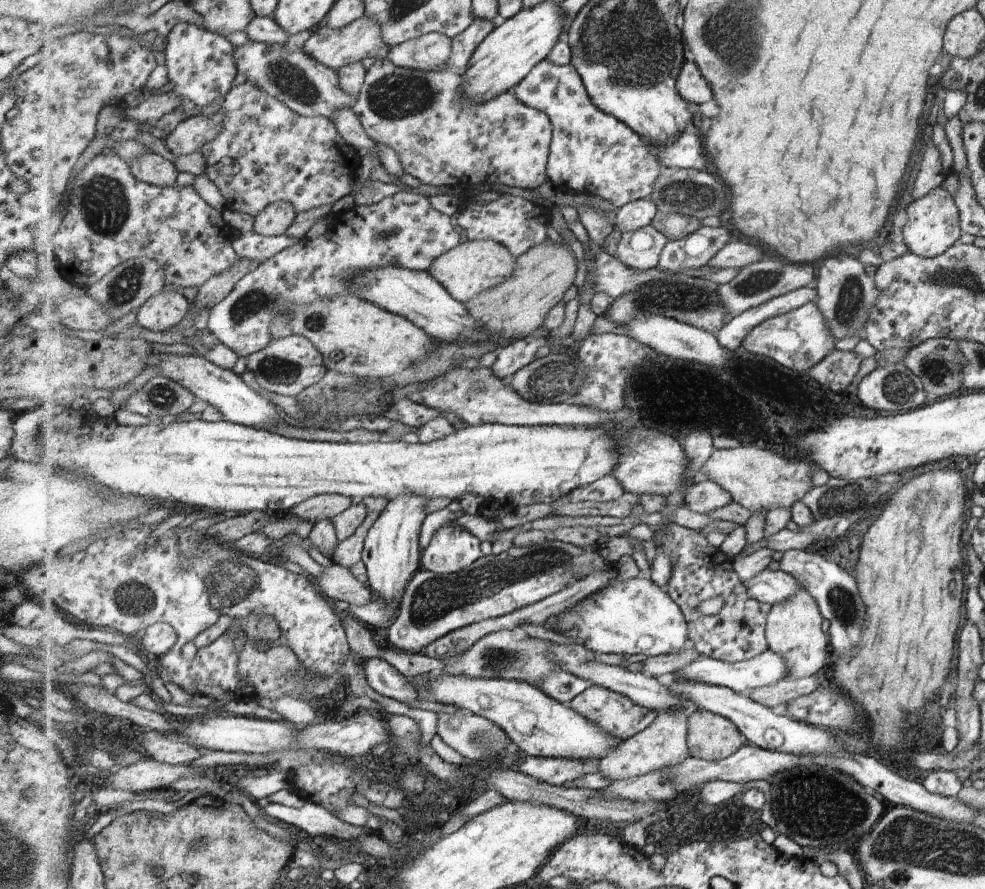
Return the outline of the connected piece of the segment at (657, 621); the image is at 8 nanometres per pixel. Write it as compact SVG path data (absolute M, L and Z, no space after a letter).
M636 577L613 582L557 618L560 620L560 634L573 638L577 644L584 645L595 653L616 653L623 656L643 654L657 657L679 653L692 646L690 631L682 609L673 602L665 588L660 588L651 578L647 580Z

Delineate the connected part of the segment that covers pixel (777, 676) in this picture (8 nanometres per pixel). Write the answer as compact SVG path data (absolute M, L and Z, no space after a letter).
M768 649L764 654L752 660L740 661L739 663L727 663L701 655L692 664L675 672L675 674L679 680L698 681L719 687L728 687L737 693L746 694L748 690L773 685L779 680L787 680L788 669L784 657Z

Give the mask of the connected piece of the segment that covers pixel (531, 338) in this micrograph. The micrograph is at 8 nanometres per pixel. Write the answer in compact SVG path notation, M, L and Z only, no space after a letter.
M533 333L500 349L496 361L491 366L495 376L506 378L519 372L535 360L534 356L537 356L537 350L547 346L545 344L547 344L545 336L537 336L536 333Z

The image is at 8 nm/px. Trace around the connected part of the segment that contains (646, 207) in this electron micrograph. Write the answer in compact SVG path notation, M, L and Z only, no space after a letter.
M650 198L627 203L615 214L615 229L620 233L635 232L644 226L651 225L657 213L658 205Z

